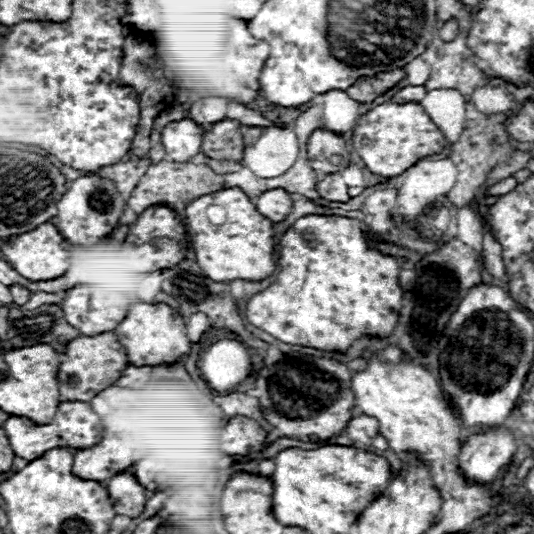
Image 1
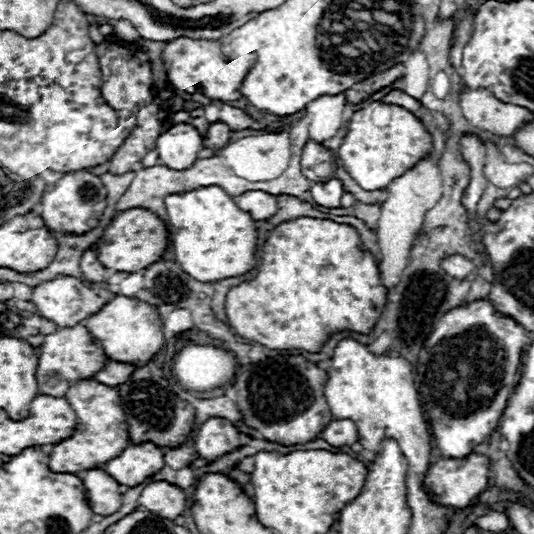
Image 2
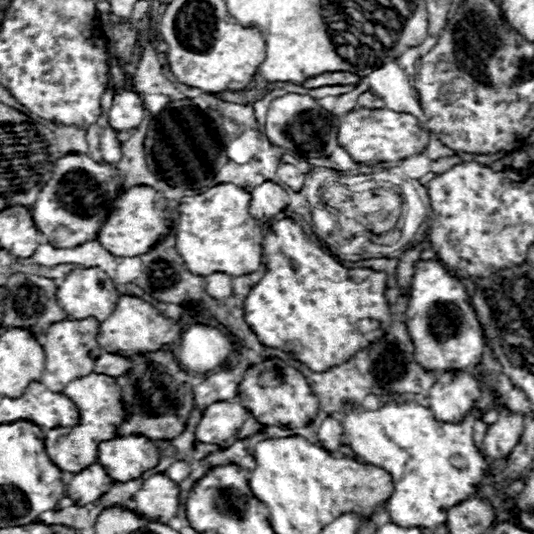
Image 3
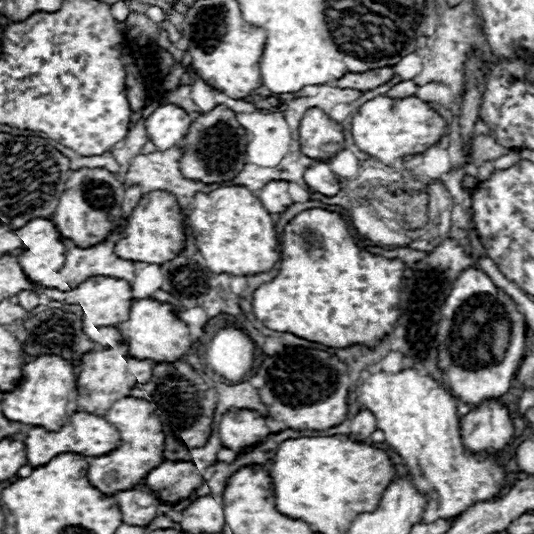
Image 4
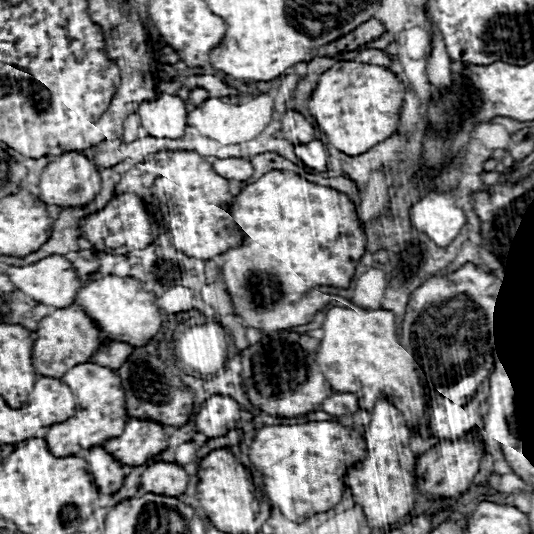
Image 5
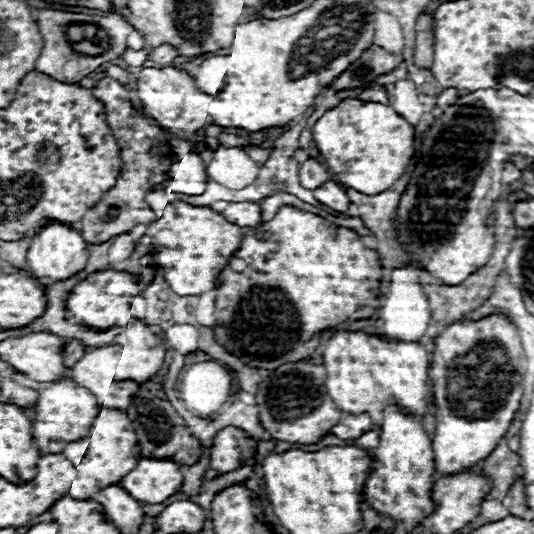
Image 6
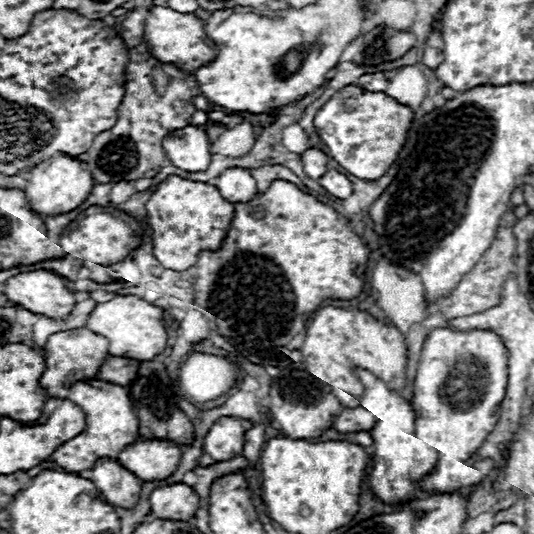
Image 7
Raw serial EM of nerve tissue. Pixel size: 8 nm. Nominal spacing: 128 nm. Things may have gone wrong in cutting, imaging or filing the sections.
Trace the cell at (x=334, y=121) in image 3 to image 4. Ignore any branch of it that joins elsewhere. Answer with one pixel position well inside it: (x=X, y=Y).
(x=321, y=138)

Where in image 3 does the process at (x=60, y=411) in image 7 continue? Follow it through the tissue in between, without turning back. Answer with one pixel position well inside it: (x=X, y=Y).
(x=39, y=405)

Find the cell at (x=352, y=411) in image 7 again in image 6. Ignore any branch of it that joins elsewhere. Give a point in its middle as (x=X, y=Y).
(x=352, y=427)

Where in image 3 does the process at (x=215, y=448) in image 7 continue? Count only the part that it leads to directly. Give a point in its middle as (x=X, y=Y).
(x=224, y=423)

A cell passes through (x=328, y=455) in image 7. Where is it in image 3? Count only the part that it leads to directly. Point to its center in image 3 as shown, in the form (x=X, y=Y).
(x=307, y=489)

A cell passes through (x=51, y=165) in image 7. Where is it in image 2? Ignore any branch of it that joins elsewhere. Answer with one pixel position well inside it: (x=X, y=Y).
(x=74, y=206)

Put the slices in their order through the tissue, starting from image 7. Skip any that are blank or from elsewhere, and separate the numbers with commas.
7, 6, 5, 2, 1, 4, 3

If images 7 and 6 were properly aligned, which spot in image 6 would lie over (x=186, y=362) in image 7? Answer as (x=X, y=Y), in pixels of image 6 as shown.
(x=175, y=376)

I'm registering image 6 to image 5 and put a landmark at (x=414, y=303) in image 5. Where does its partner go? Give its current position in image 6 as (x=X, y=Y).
(x=442, y=337)

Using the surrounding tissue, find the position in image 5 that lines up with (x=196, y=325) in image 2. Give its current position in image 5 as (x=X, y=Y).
(x=198, y=305)

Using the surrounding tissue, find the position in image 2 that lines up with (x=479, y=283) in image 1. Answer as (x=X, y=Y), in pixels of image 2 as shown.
(x=466, y=293)

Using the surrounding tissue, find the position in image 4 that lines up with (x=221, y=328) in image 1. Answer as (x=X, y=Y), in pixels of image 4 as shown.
(x=214, y=319)

